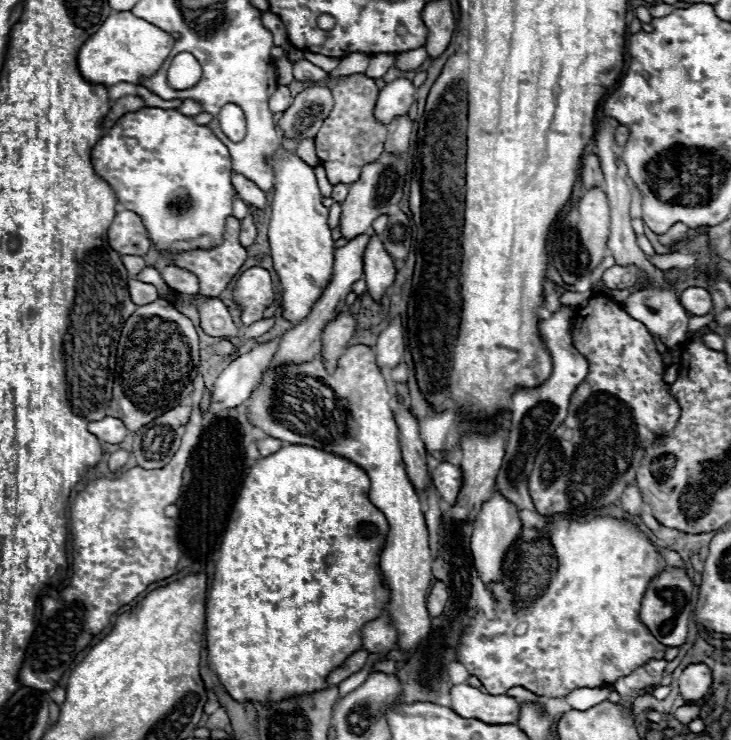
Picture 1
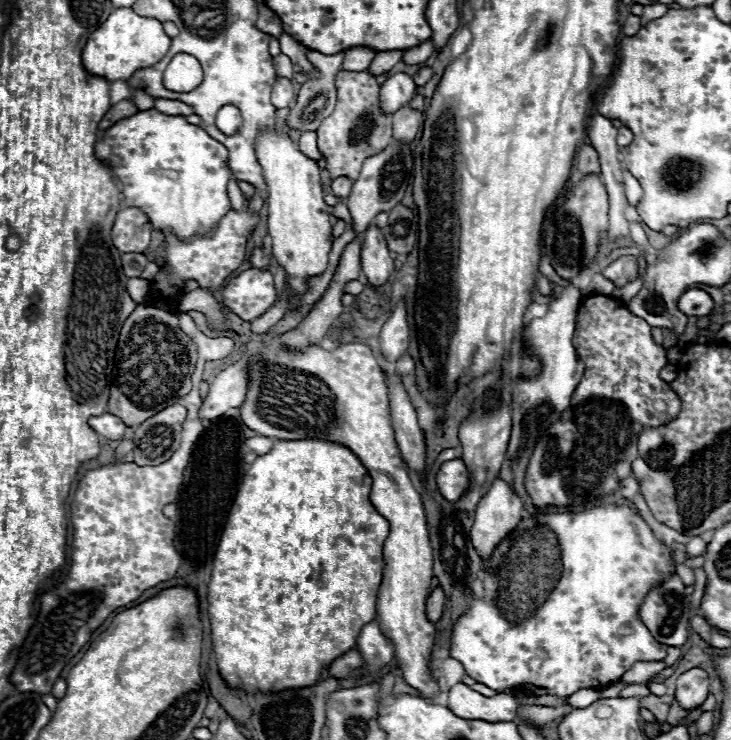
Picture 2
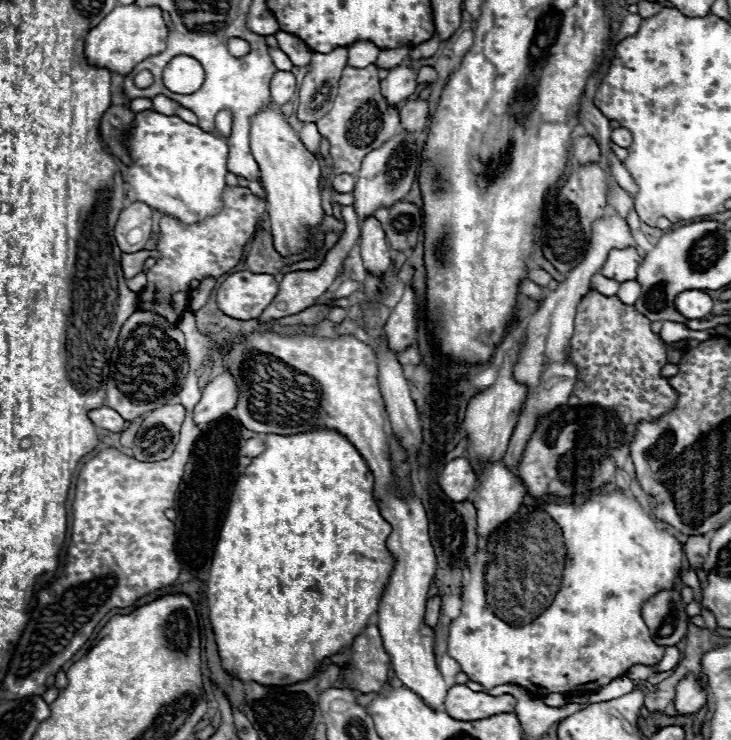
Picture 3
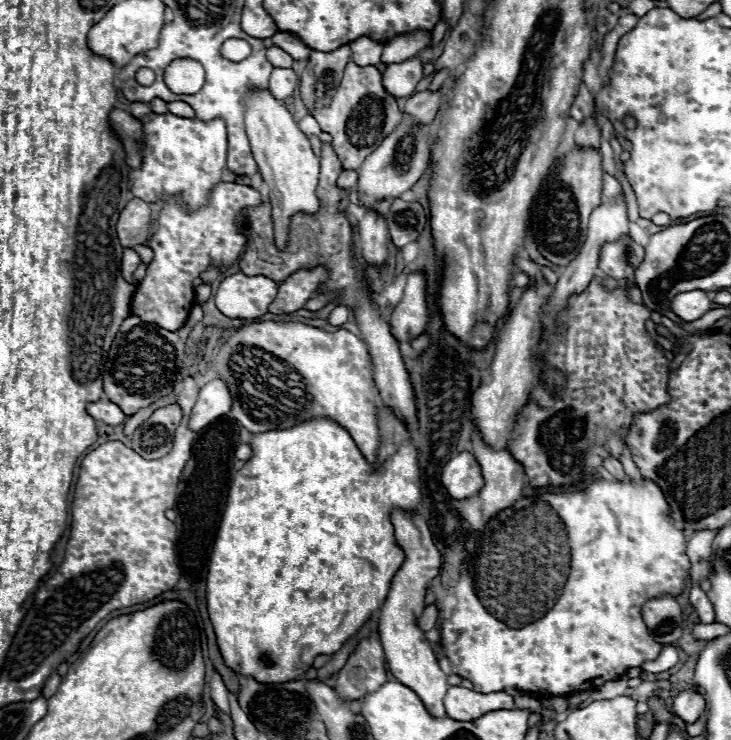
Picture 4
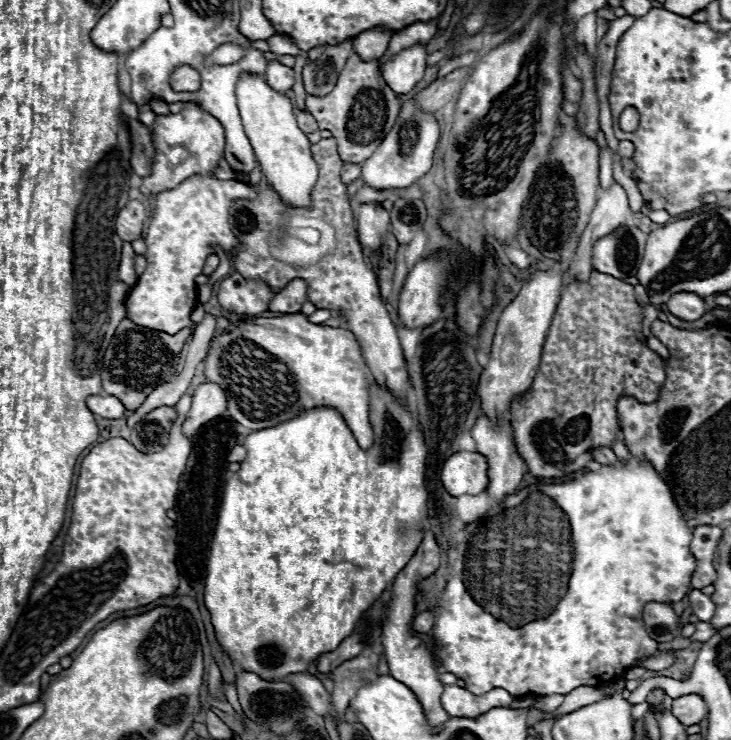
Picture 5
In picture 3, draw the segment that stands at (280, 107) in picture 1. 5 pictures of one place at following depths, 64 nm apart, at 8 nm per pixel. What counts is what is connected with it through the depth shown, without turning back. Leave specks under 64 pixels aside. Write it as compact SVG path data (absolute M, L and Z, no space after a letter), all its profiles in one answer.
M276 72L270 84L270 92L272 92L272 102L282 106L286 102L292 100L294 92L296 92L296 80L292 72Z

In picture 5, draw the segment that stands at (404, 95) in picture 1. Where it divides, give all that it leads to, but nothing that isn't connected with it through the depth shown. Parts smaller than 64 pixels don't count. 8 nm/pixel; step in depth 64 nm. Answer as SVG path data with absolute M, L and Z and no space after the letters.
M412 46L402 50L396 58L384 60L382 76L396 94L408 94L424 76L426 46Z

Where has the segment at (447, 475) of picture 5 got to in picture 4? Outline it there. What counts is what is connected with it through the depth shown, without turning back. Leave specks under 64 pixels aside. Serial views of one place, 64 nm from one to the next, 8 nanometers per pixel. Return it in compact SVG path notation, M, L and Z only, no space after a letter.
M470 452L450 458L442 470L442 486L454 500L476 496L484 486L476 458Z

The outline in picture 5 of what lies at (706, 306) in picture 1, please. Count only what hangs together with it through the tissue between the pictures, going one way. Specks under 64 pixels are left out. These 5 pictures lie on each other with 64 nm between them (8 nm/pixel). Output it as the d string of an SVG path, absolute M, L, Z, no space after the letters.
M678 292L668 300L668 310L686 322L694 322L700 320L706 312L706 302L702 296L694 294L694 292Z

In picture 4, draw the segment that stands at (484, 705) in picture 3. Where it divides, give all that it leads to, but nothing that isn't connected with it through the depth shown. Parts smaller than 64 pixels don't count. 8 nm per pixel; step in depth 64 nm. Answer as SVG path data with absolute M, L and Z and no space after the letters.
M450 686L444 698L446 714L454 720L476 720L484 712L494 712L496 708L514 708L514 698L506 692L480 694L470 688Z

